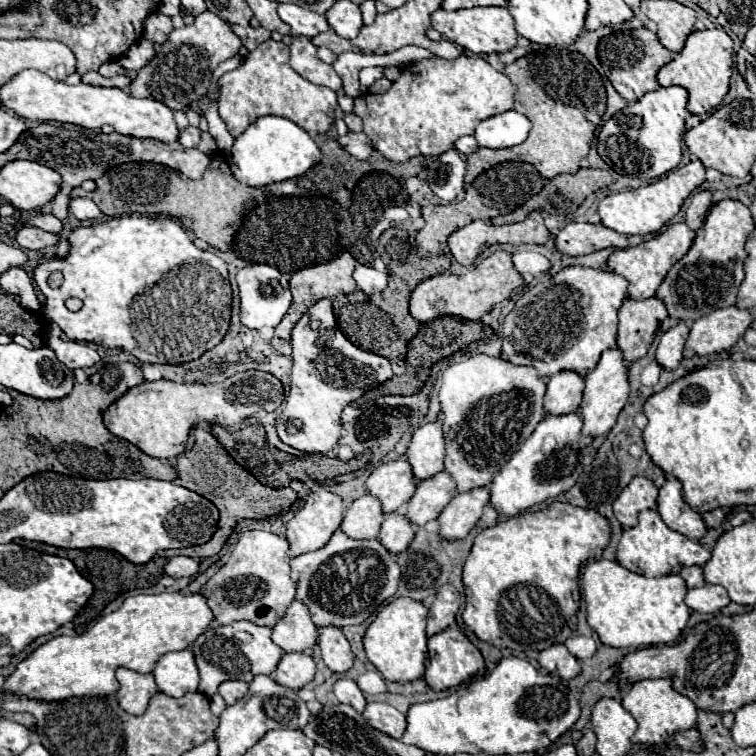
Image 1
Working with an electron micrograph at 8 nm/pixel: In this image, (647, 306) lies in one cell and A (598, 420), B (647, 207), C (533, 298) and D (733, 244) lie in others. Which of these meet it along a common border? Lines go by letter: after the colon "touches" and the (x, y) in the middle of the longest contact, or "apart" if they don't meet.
A: touches (621, 355)
B: apart
C: touches (617, 322)
D: touches (663, 304)

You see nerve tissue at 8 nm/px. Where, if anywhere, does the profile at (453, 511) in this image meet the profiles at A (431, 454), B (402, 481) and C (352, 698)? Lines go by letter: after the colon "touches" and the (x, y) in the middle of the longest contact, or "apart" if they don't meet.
A: apart
B: apart
C: apart

